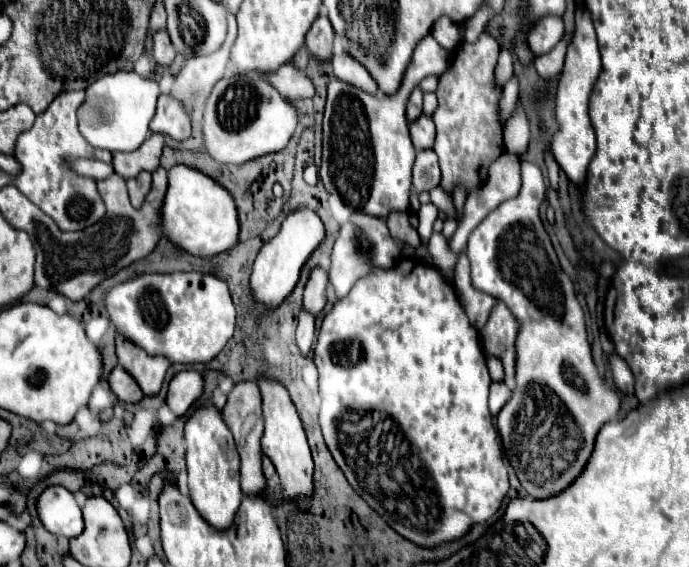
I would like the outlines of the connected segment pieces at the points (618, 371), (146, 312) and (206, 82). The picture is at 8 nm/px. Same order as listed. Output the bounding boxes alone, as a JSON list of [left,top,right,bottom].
[[610,354,634,394],[104,272,236,364],[170,14,238,116]]

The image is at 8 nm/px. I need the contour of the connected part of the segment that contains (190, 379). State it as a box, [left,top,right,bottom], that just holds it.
[166,370,204,416]

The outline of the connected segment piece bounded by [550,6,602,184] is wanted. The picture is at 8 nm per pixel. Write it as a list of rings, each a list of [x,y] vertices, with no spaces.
[[[580,6],[576,12],[576,32],[574,40],[568,46],[566,54],[566,64],[564,70],[558,78],[558,92],[556,92],[556,120],[558,120],[558,130],[552,136],[550,142],[550,152],[568,176],[570,182],[580,184],[586,178],[588,164],[594,156],[596,150],[596,136],[588,118],[588,96],[592,92],[592,86],[600,74],[600,52],[598,52],[598,42],[596,42],[596,32],[594,24],[590,22],[590,12]]]

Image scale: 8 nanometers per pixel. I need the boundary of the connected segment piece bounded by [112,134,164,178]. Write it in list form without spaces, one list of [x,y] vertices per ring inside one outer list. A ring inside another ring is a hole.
[[[152,134],[138,150],[134,152],[116,152],[114,170],[124,178],[134,178],[138,172],[154,172],[160,166],[160,156],[164,148],[164,136]]]

